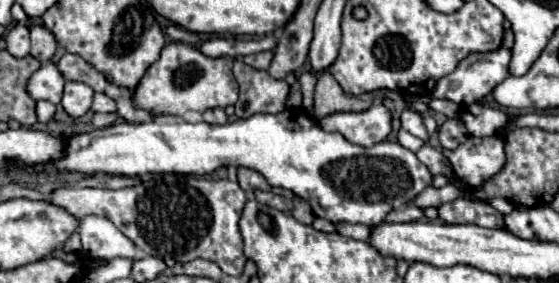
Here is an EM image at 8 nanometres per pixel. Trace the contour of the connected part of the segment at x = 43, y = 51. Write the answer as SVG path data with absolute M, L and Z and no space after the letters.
M32 25L30 27L30 37L32 37L32 51L30 51L30 55L36 57L40 63L50 61L52 55L56 53L56 39L54 39L54 35L42 25Z

